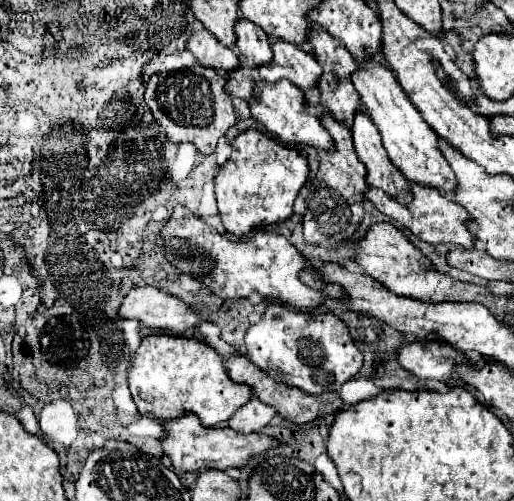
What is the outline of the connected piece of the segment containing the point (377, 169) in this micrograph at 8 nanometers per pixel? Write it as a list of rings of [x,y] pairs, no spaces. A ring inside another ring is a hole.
[[[358,111],[354,117],[352,135],[358,159],[368,169],[368,187],[378,187],[386,191],[388,197],[396,197],[396,201],[410,197],[410,181],[386,157],[386,149],[376,125],[362,111]]]

